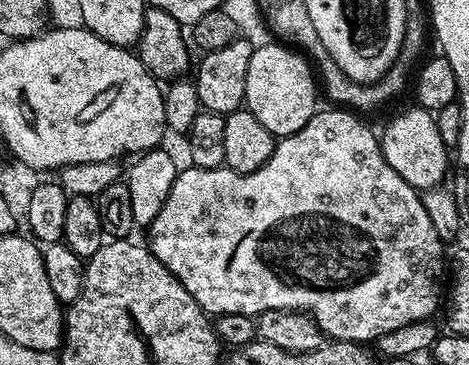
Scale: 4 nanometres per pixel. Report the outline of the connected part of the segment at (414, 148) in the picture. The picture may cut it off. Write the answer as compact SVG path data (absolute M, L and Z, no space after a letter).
M411 107L385 126L384 136L382 132L379 137L380 149L386 162L390 162L390 166L394 166L394 170L398 170L402 178L406 178L411 188L417 190L439 188L445 183L444 175L448 172L450 149L442 142L442 134L438 134L435 115L426 108Z

